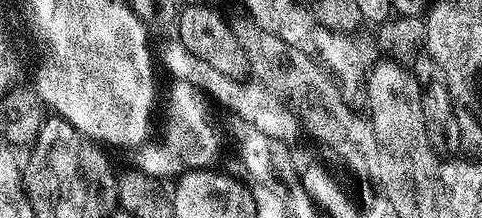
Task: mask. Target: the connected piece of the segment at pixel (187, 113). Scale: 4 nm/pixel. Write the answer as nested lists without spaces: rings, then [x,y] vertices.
[[[174,82],[170,88],[170,122],[166,126],[166,134],[159,144],[148,142],[137,149],[137,171],[146,176],[153,176],[159,182],[165,182],[169,176],[177,178],[183,172],[206,170],[217,165],[214,163],[217,162],[218,156],[214,151],[218,148],[218,140],[210,129],[214,124],[213,118],[210,117],[210,106],[212,107],[212,104],[207,93],[202,92],[196,85]]]

